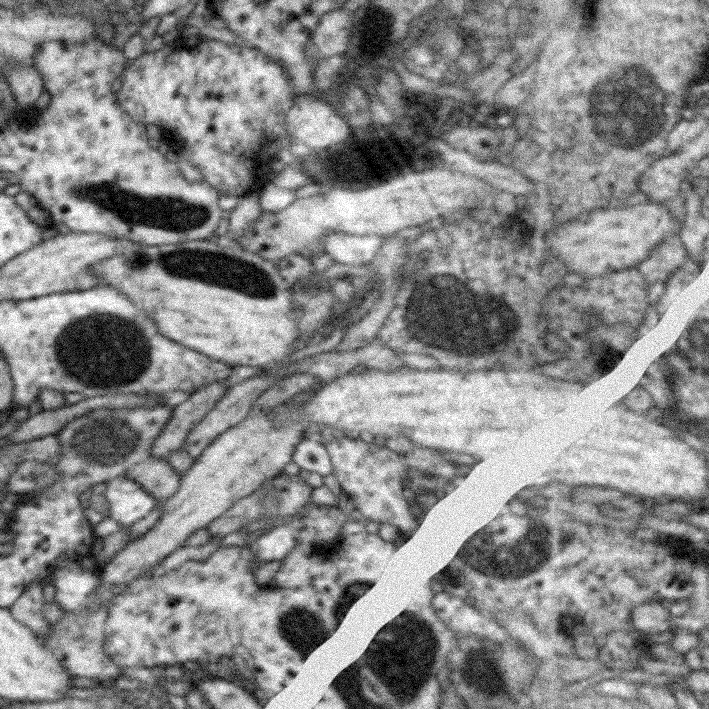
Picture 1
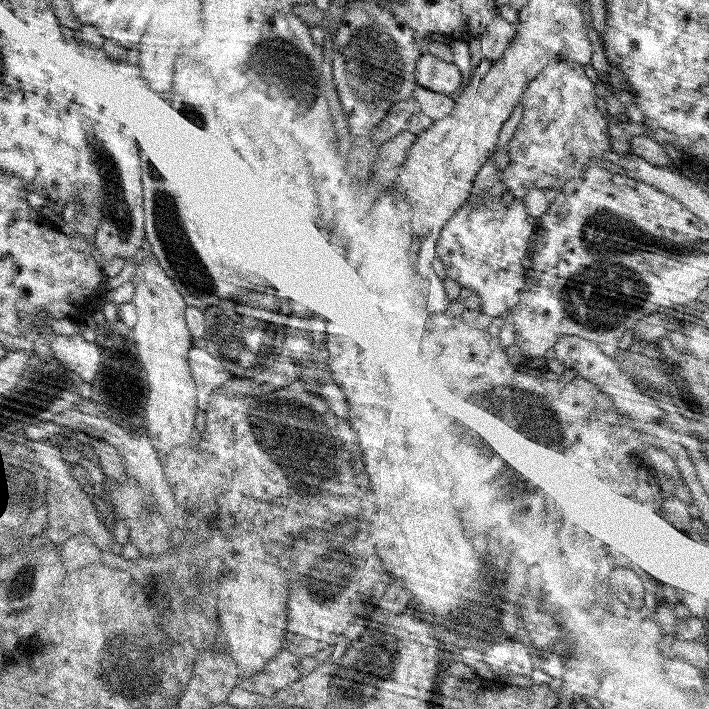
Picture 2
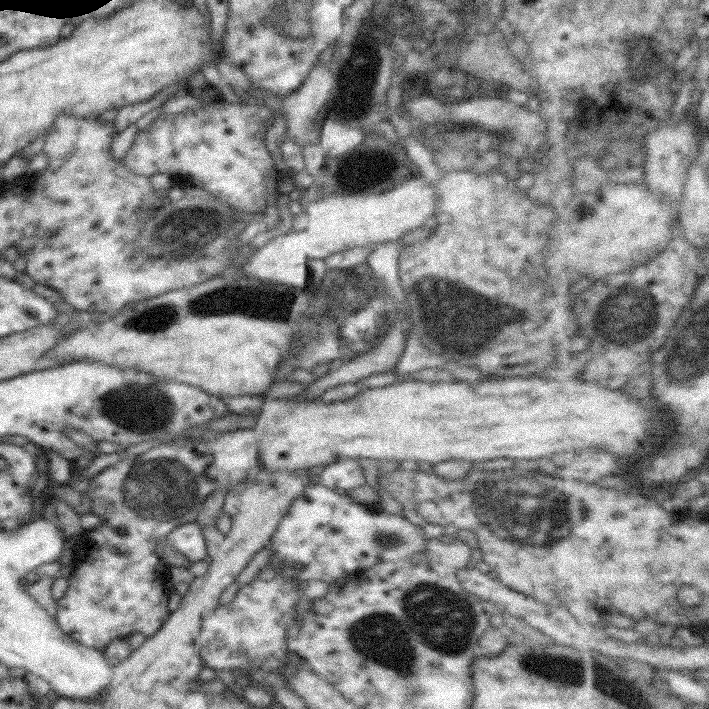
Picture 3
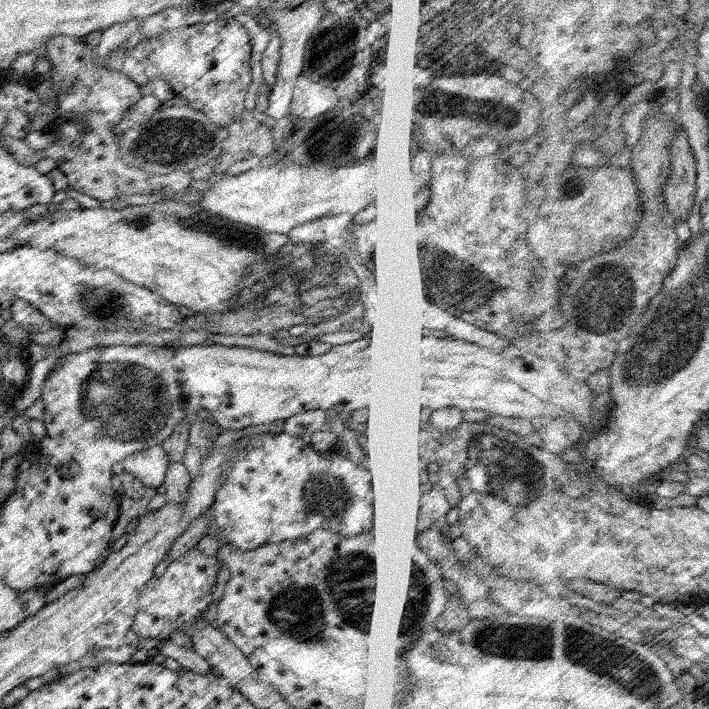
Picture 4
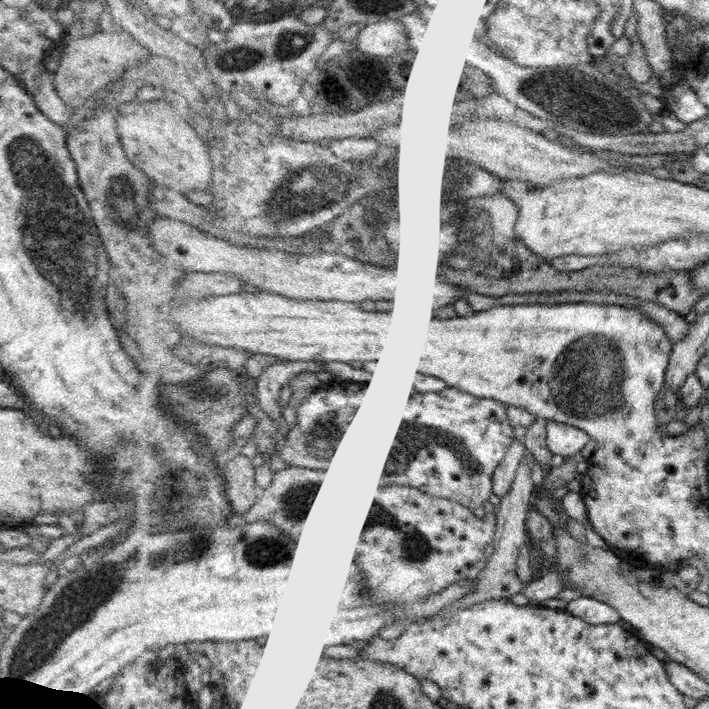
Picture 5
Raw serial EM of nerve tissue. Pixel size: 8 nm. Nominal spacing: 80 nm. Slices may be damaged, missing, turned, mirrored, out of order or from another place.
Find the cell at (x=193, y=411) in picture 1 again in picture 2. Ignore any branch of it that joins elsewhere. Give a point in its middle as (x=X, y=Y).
(x=396, y=119)

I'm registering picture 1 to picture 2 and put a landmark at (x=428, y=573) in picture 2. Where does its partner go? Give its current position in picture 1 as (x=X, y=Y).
(x=621, y=441)

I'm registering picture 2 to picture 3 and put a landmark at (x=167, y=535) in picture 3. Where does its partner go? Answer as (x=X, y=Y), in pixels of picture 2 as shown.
(x=424, y=53)

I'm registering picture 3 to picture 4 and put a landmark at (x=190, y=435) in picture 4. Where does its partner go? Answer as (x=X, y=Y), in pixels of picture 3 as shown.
(x=223, y=513)

